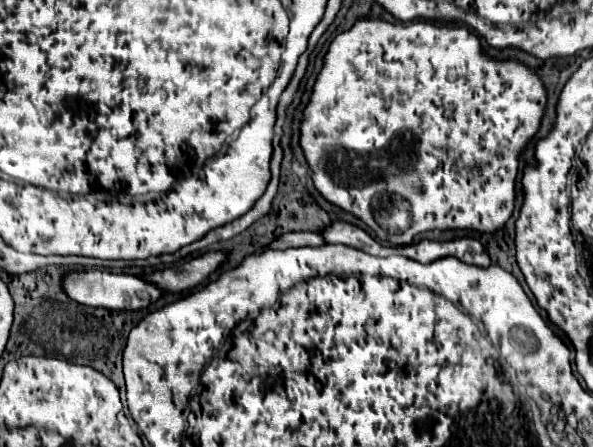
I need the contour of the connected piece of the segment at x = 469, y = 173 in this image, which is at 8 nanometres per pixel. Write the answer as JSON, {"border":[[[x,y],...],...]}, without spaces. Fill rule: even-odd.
{"border":[[[364,16],[364,18],[358,18],[350,30],[338,34],[324,56],[322,70],[316,76],[316,82],[312,86],[310,102],[302,114],[300,148],[312,172],[314,188],[320,192],[320,196],[330,204],[340,206],[342,210],[354,214],[358,220],[362,220],[376,234],[380,242],[388,242],[392,246],[412,244],[416,234],[422,234],[428,230],[476,230],[476,232],[494,234],[500,228],[504,228],[506,220],[514,212],[520,156],[526,152],[528,142],[536,136],[540,128],[540,122],[546,110],[546,100],[548,100],[548,90],[534,68],[518,62],[516,58],[506,58],[506,60],[492,58],[488,52],[482,50],[480,38],[466,26],[460,26],[460,24],[438,26],[424,20],[410,22],[410,24],[390,24],[376,16]],[[396,198],[404,200],[410,206],[410,226],[404,232],[390,234],[388,230],[378,228],[378,216],[382,216],[382,222],[384,220],[388,222],[388,208]]]}

